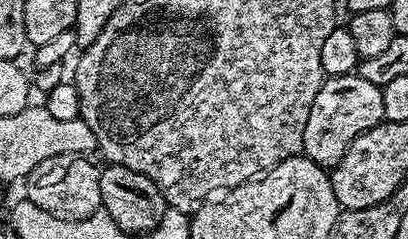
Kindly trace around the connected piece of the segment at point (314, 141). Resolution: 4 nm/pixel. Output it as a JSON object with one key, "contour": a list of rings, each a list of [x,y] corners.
{"contour":[[[356,73],[326,78],[319,93],[315,93],[315,102],[307,117],[307,129],[303,129],[303,154],[319,166],[331,169],[343,161],[343,153],[347,153],[351,141],[355,141],[359,133],[367,133],[383,122],[381,88],[371,85],[371,81],[363,81],[363,77]]]}

